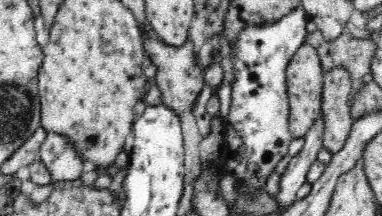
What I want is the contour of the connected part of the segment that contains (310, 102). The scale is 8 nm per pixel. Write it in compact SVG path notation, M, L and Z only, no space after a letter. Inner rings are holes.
M304 44L298 48L298 51L292 56L292 61L287 69L286 88L289 97L289 127L291 135L294 139L303 138L320 117L323 94L323 69L316 48L308 44Z

